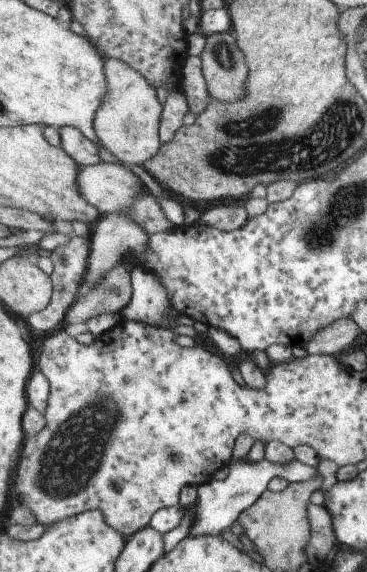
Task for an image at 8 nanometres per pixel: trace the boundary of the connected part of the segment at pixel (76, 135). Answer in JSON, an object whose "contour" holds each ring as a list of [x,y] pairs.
{"contour":[[[62,128],[61,140],[66,153],[69,153],[78,163],[84,166],[95,166],[104,163],[100,159],[98,145],[86,137],[79,129]]]}

